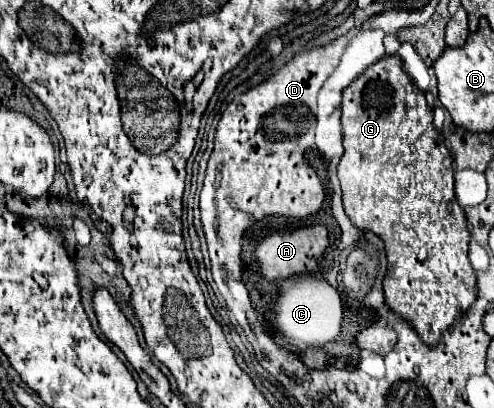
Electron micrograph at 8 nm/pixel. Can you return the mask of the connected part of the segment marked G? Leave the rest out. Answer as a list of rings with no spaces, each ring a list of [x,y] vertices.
[[[390,55],[376,61],[344,89],[342,135],[344,155],[338,165],[338,177],[344,211],[354,227],[376,233],[386,245],[386,305],[412,323],[428,347],[434,347],[442,333],[476,301],[476,275],[468,261],[470,233],[466,217],[454,195],[454,165],[450,151],[432,125],[432,109],[428,107],[424,93],[402,71],[400,57]]]

